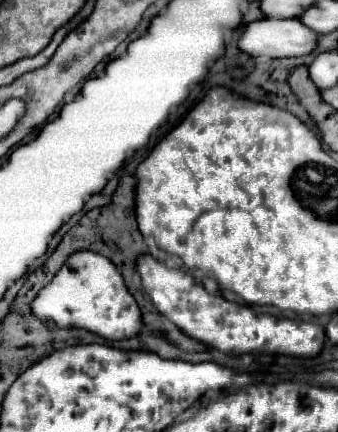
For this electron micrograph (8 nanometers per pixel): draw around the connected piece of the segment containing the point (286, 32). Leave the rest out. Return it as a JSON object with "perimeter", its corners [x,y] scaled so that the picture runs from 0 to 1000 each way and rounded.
{"perimeter":[[[766,44],[713,63],[701,109],[743,132],[879,132],[932,113],[938,76],[914,72],[879,44]]]}

